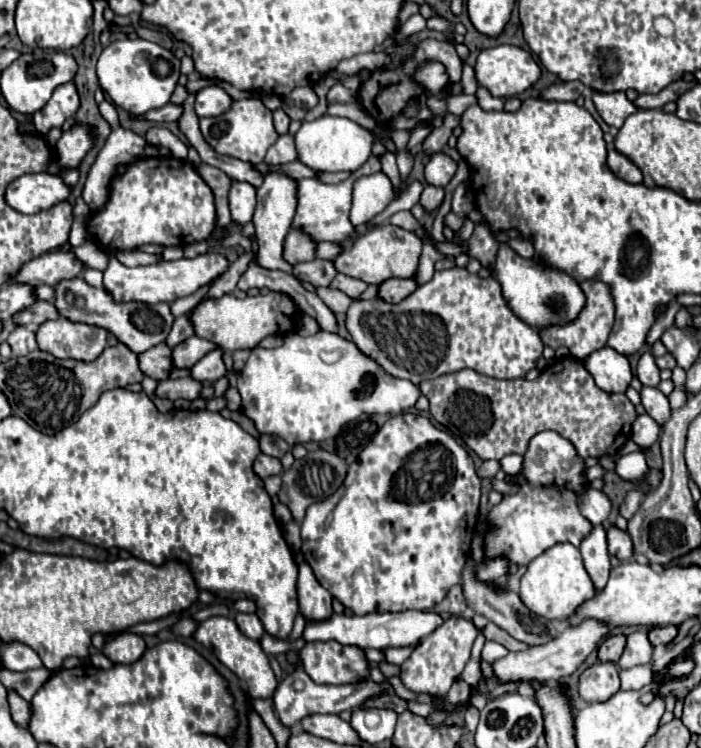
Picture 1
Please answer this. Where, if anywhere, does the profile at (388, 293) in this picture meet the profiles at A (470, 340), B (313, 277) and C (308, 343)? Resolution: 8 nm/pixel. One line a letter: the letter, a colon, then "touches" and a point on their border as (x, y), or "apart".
A: touches (400, 300)
B: apart
C: apart

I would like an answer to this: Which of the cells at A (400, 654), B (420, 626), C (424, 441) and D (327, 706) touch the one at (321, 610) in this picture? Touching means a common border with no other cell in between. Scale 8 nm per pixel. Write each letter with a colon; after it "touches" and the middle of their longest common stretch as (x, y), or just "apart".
A: apart
B: touches (320, 619)
C: touches (318, 580)
D: apart

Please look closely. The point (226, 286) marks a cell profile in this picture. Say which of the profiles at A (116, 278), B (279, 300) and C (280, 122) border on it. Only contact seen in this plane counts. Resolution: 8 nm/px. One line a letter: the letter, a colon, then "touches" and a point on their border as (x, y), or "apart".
A: touches (222, 274)
B: touches (220, 296)
C: apart

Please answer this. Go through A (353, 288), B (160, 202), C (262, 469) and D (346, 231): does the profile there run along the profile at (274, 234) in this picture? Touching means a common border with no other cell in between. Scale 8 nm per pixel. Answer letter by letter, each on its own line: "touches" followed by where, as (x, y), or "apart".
A: apart
B: apart
C: apart
D: touches (294, 205)

